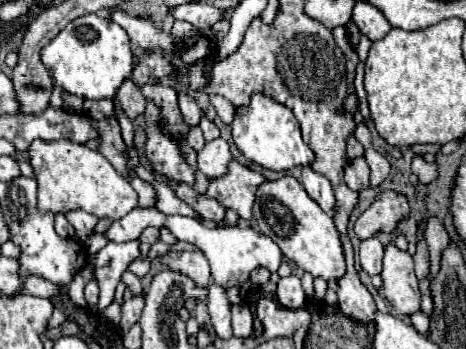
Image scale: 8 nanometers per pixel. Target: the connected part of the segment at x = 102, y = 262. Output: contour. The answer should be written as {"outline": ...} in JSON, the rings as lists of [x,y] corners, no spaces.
{"outline":[[[131,240],[131,242],[109,242],[103,250],[97,252],[97,272],[95,278],[99,282],[99,302],[97,302],[97,312],[103,312],[111,302],[115,294],[115,286],[119,284],[121,274],[127,270],[127,266],[141,256],[141,240]]]}

